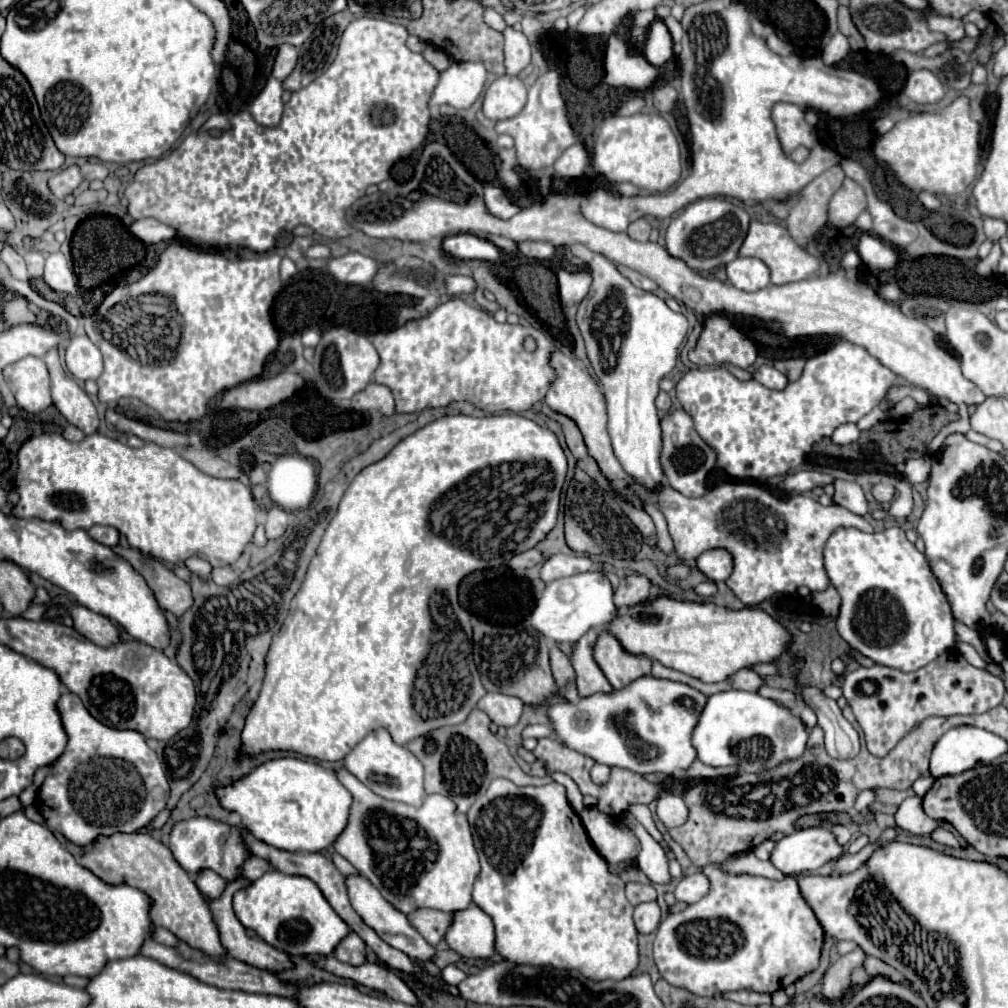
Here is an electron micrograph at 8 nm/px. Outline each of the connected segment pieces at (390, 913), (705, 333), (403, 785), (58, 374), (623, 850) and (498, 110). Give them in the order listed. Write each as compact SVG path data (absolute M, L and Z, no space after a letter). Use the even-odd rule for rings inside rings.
M348 876L348 892L350 892L350 902L352 908L360 914L360 918L390 946L398 948L400 952L404 952L406 956L410 956L412 960L418 962L426 962L432 960L436 956L436 948L432 944L426 944L424 936L418 936L418 930L410 924L410 920L406 918L406 914L398 912L396 908L392 908L382 894L364 878L364 876Z
M714 314L706 318L698 346L688 358L700 366L734 364L738 368L748 368L756 360L756 346L736 330L728 318Z
M384 728L370 732L344 758L344 766L358 780L362 780L362 784L366 784L374 794L378 794L386 800L398 800L398 802L404 802L404 804L410 804L410 806L418 806L426 798L424 768L422 768L420 760L408 748L394 744L394 740L390 738L390 734Z
M50 350L44 356L44 362L50 370L52 380L52 400L58 412L76 428L80 428L86 436L94 434L98 430L98 414L90 400L90 396L80 388L80 384L74 378L68 378L68 374L62 370L58 360L58 350Z
M594 806L580 812L580 820L588 832L590 842L602 854L608 864L634 860L640 850L640 842L628 826L616 824L610 816L598 812Z
M504 74L496 78L484 94L484 102L482 102L484 116L496 122L516 116L526 104L526 92L528 88L524 80L520 80L518 76Z

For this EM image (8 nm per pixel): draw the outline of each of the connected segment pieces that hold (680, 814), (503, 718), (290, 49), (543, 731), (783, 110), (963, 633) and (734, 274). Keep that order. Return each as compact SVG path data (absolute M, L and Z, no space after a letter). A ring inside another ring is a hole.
M664 794L656 802L656 814L668 828L676 828L678 824L684 824L688 820L686 802L682 800L682 796L674 794Z
M488 692L478 702L478 708L486 712L496 726L514 726L520 720L524 704L522 700L514 696L506 696L500 692Z
M282 44L278 48L278 56L276 56L276 62L272 68L272 76L278 80L284 80L294 70L296 60L298 60L298 50L292 44Z
M534 724L534 726L526 726L526 730L522 732L524 738L546 738L546 736L554 736L554 730L550 726L540 726L540 724Z
M778 102L772 108L772 120L778 130L780 144L786 154L794 150L796 146L814 146L816 144L816 134L810 124L804 120L804 110L796 104L786 104Z
M957 622L955 632L957 639L964 640L964 642L970 642L970 644L972 644L972 646L974 646L974 648L978 650L978 653L985 662L991 662L991 659L989 658L987 653L986 644L981 638L978 631L970 629L964 624Z
M736 258L726 264L728 282L740 290L754 292L770 284L770 270L758 258Z

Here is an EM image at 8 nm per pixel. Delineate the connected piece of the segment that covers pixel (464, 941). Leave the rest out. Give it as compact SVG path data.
M472 904L470 908L460 910L460 912L454 914L454 922L452 922L452 926L450 926L444 940L448 942L448 946L454 952L458 952L464 958L492 958L496 954L496 948L494 948L494 922L476 904Z

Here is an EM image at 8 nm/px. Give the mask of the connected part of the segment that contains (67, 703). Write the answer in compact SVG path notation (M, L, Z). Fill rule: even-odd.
M72 692L60 696L56 710L62 718L68 744L50 764L52 770L44 778L36 796L36 808L46 826L82 848L94 846L98 836L140 832L160 810L164 810L166 794L170 794L156 752L148 748L140 732L112 730L100 724L84 708L80 696Z

